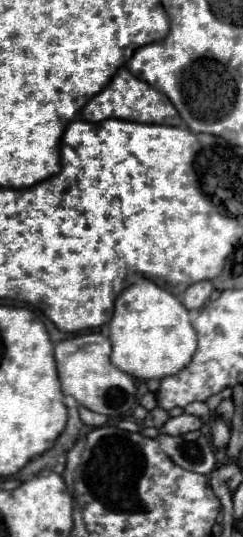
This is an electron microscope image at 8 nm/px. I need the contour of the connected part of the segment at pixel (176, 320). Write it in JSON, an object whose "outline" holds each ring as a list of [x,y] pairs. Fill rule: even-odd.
{"outline":[[[145,277],[129,285],[117,297],[115,313],[109,321],[109,339],[113,345],[111,363],[143,381],[179,373],[189,365],[197,349],[197,335],[185,305],[173,293]]]}

